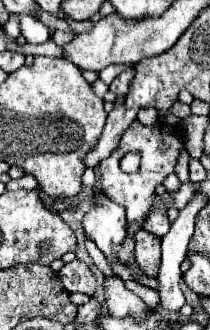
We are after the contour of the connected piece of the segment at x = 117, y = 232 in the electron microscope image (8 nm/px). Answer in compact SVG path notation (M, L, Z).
M95 197L93 209L83 217L83 227L105 257L119 263L113 257L113 245L122 245L125 239L125 209L107 197Z

